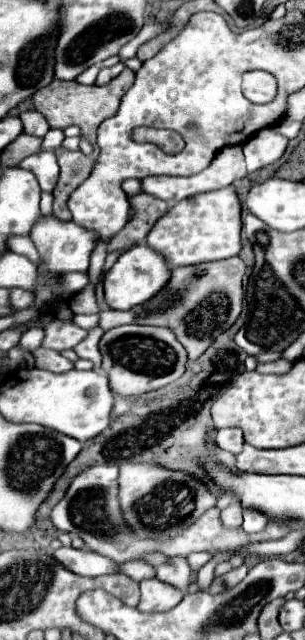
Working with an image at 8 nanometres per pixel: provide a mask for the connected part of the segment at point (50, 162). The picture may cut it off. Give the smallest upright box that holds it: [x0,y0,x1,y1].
[19,130,63,192]

